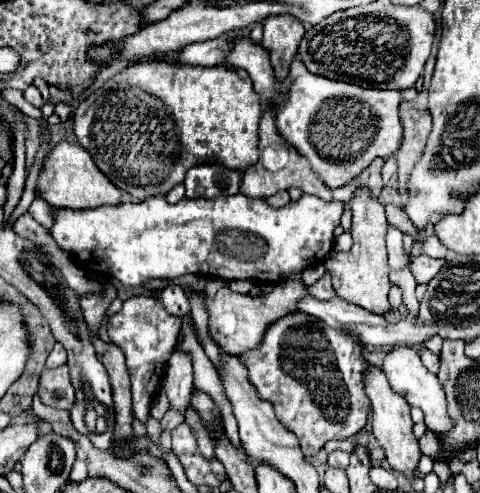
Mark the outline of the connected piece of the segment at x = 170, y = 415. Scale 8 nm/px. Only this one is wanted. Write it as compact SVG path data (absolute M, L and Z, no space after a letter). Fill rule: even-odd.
M168 410L168 412L164 414L164 418L160 420L160 428L162 428L162 432L170 432L170 430L174 430L178 424L182 424L182 422L184 422L184 416L182 416L180 412Z

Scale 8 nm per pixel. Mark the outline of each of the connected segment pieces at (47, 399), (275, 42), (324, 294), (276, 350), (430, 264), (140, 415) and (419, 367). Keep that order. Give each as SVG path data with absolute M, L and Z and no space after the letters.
M68 364L56 370L44 370L40 374L38 396L46 406L54 406L58 410L70 410L74 404L74 388L70 382Z
M268 16L268 20L264 20L262 46L270 50L276 76L284 78L288 74L288 64L292 62L304 32L304 24L294 20L294 16Z
M326 272L316 284L308 286L308 290L312 292L312 296L316 296L318 300L332 300L336 298L336 290L332 288L332 274Z
M298 312L272 324L260 348L246 352L240 358L248 366L248 378L256 386L260 398L270 400L276 410L276 418L298 436L300 448L306 458L316 454L328 440L346 440L366 426L370 412L370 402L364 394L362 384L366 360L360 352L360 342L352 334L344 330L334 330L326 326L320 318Z
M420 254L412 260L412 274L418 284L428 284L444 264L446 264L444 258L430 258L426 254Z
M140 294L132 296L122 304L122 310L108 320L108 336L110 342L120 346L120 350L126 356L126 366L132 380L132 402L134 402L134 414L140 422L146 422L154 392L162 384L164 364L176 350L176 338L180 332L182 318L170 316L162 302L152 294Z
M396 346L396 348L388 350L384 354L382 370L384 370L392 390L398 392L400 396L404 396L410 406L418 406L424 412L424 422L426 422L428 430L432 430L436 434L446 434L452 428L452 422L450 422L450 418L446 414L446 398L444 398L442 384L438 382L436 374L432 374L432 372L428 372L424 368L424 364L420 362L420 356L418 356L418 352L414 348Z

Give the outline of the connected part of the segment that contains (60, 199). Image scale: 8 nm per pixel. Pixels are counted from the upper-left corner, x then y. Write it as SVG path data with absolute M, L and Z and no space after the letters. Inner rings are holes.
M60 142L52 148L44 172L38 178L36 186L42 194L42 198L50 206L66 206L72 210L86 210L86 208L98 208L98 206L118 206L122 192L116 188L94 164L90 154L80 148L80 144L74 142Z

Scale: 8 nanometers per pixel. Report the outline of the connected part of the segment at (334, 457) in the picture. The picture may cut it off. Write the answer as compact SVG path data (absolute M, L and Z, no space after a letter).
M334 450L334 452L328 456L328 466L334 466L334 468L346 468L346 466L348 466L348 452Z

